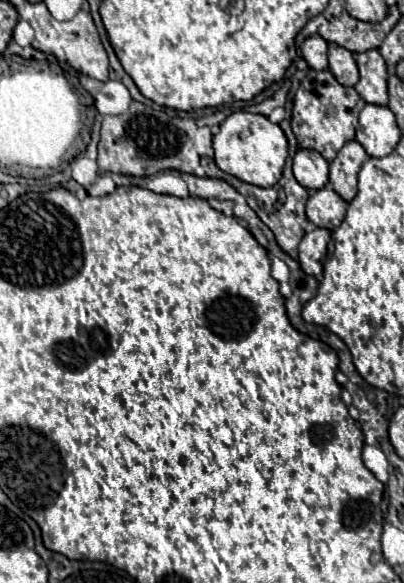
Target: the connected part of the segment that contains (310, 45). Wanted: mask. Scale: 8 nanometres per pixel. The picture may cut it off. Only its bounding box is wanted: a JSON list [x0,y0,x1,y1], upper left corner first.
[301,35,327,69]

